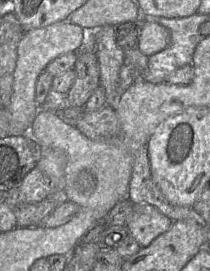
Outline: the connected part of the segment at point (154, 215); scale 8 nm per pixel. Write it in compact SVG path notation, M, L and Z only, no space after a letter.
M139 203L132 205L126 228L141 248L149 246L154 239L170 229L174 221L156 207Z

